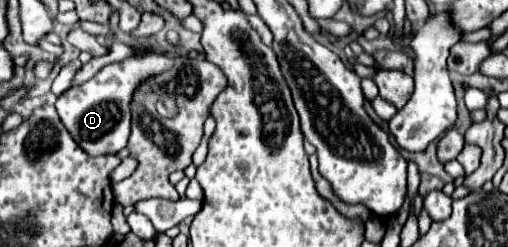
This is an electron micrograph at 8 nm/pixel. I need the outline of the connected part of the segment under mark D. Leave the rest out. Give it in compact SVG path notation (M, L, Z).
M124 59L102 67L90 81L70 89L56 101L56 111L72 139L92 157L114 155L126 147L130 133L130 99L136 83L172 67L172 59Z

